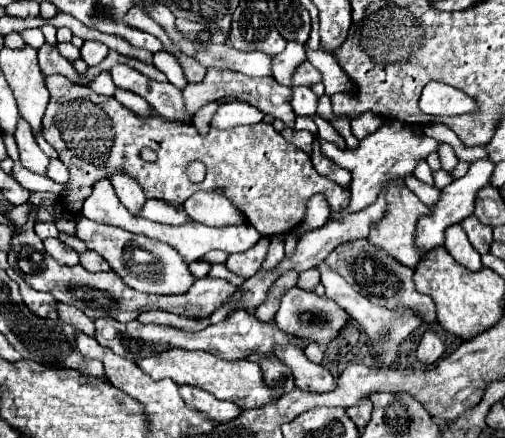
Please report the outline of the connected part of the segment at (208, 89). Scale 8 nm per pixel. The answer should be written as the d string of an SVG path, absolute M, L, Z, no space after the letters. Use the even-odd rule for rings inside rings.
M208 71L202 83L196 85L188 85L184 91L184 101L186 101L186 109L188 109L188 119L192 119L192 115L204 107L206 103L212 101L220 101L220 99L238 99L238 101L246 101L250 105L254 105L256 109L260 109L264 115L272 115L280 121L284 121L286 127L294 129L294 111L290 107L290 87L278 85L278 81L274 77L246 77L242 73L236 71Z

